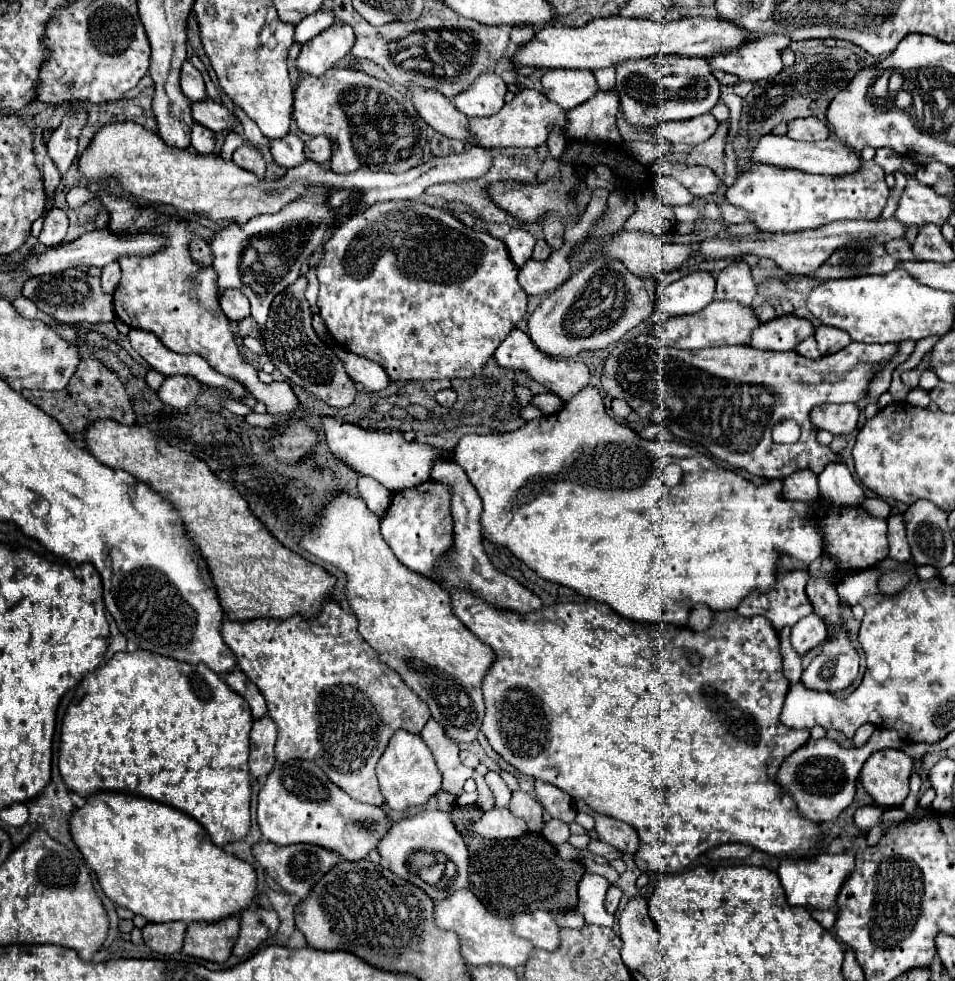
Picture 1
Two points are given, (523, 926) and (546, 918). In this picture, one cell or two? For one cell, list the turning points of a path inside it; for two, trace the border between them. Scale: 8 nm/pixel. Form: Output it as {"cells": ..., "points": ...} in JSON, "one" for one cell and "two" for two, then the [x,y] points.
{"cells":"one","points":[[529,924]]}

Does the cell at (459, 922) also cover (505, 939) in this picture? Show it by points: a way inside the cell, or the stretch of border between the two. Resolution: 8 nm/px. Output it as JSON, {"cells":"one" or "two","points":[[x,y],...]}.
{"cells":"one","points":[[463,921]]}

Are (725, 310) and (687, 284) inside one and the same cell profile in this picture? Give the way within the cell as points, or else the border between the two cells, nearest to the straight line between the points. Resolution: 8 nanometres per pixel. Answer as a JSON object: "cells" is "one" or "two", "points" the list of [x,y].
{"cells":"two","points":[[664,317],[688,316],[692,313],[699,313],[704,307],[707,307],[715,300]]}

